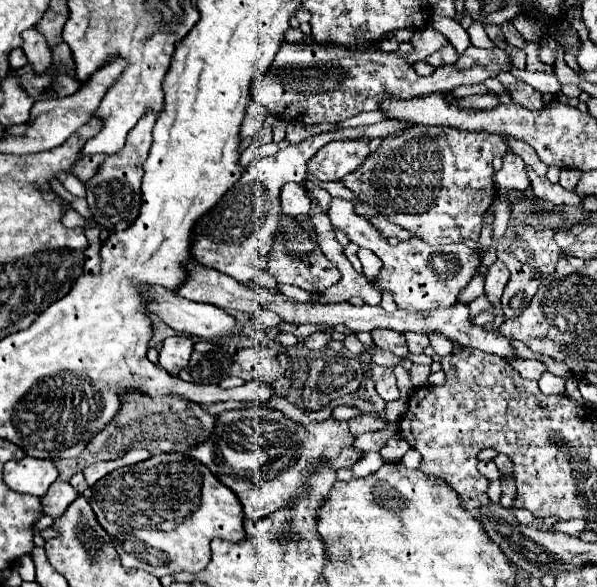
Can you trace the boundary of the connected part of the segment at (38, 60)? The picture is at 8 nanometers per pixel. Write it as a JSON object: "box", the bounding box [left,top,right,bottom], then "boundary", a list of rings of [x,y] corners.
{"box":[21,27,51,75],"boundary":[[[33,27],[23,31],[23,45],[21,45],[29,65],[33,67],[35,75],[41,75],[49,69],[51,65],[51,49],[47,45],[47,41],[43,39],[43,35],[39,35],[39,31],[35,31]]]}

